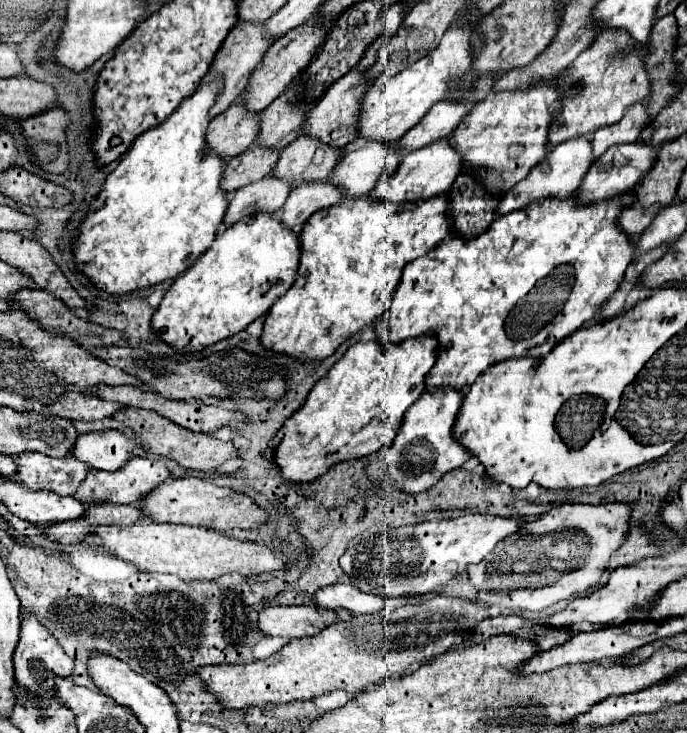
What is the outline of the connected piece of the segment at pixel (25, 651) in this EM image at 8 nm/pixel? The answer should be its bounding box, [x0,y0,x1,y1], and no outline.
[13,611,73,695]

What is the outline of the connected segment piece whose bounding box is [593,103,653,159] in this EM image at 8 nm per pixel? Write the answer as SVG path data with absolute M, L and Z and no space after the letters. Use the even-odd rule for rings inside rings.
M635 103L631 105L623 119L619 123L601 127L599 131L593 133L593 155L595 159L599 159L603 155L603 151L607 151L611 145L619 145L619 143L633 143L639 139L639 133L643 133L643 127L647 125L647 121L651 121L653 115L649 115L645 103Z

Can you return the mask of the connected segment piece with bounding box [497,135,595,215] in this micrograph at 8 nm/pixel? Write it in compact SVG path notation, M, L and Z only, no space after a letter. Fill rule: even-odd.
M577 135L575 139L563 141L559 147L551 149L551 153L529 171L527 179L521 179L511 191L505 193L505 197L501 199L501 203L497 207L497 215L523 209L529 203L543 199L543 197L565 199L567 195L571 195L575 191L575 187L579 187L579 183L583 181L583 175L587 173L587 167L591 167L593 161L595 159L591 159L591 139Z

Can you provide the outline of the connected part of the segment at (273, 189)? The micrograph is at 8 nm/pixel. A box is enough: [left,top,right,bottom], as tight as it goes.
[225,173,293,225]

